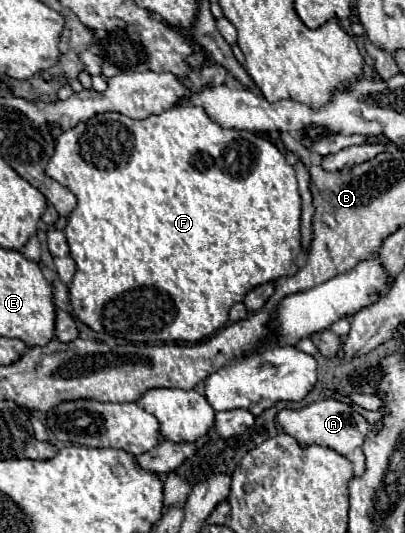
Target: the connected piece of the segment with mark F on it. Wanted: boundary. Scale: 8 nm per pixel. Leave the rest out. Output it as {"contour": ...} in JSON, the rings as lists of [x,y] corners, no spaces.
{"contour":[[[175,106],[159,116],[149,116],[145,120],[131,120],[123,114],[117,114],[117,112],[105,112],[105,114],[97,114],[93,118],[89,118],[87,122],[81,122],[79,126],[71,128],[71,130],[65,130],[59,138],[57,138],[57,146],[55,146],[55,154],[53,158],[49,160],[47,164],[47,174],[57,180],[61,186],[69,188],[75,198],[77,198],[77,206],[75,210],[69,214],[69,222],[65,226],[65,236],[67,236],[67,244],[69,244],[69,256],[75,260],[77,264],[77,272],[75,272],[75,278],[71,282],[71,288],[69,288],[69,300],[71,300],[71,306],[73,306],[73,312],[89,326],[93,328],[95,332],[105,332],[113,338],[123,338],[127,342],[189,342],[189,344],[195,344],[195,342],[201,342],[203,338],[209,338],[211,334],[215,334],[225,322],[227,322],[227,316],[229,316],[229,308],[237,302],[243,302],[245,294],[249,290],[253,290],[255,286],[261,286],[261,284],[267,284],[267,282],[277,282],[279,278],[283,276],[293,276],[295,274],[295,262],[297,258],[301,260],[303,254],[301,254],[301,232],[299,232],[299,218],[301,218],[301,198],[299,198],[299,192],[297,192],[297,180],[295,180],[295,170],[291,164],[287,164],[285,156],[277,150],[277,146],[273,146],[269,140],[263,140],[259,138],[257,134],[253,132],[245,132],[245,130],[225,130],[221,128],[217,122],[213,122],[205,110],[201,106]]]}

